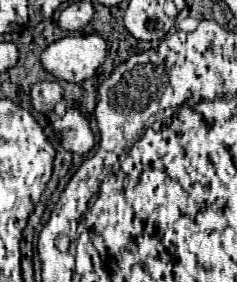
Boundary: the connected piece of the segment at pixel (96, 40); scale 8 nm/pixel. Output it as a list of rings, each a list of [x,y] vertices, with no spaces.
[[[97,34],[67,36],[49,44],[41,54],[41,64],[59,80],[83,82],[105,62],[107,42]]]

